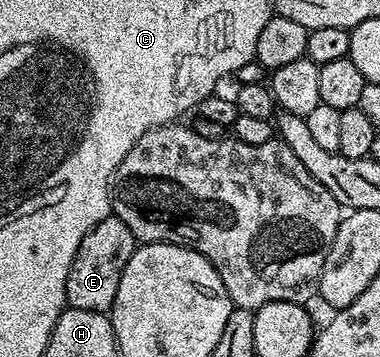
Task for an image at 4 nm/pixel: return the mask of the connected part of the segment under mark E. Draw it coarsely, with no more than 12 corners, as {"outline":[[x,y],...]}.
{"outline":[[122,219],[78,244],[71,308],[108,314],[138,240]]}

